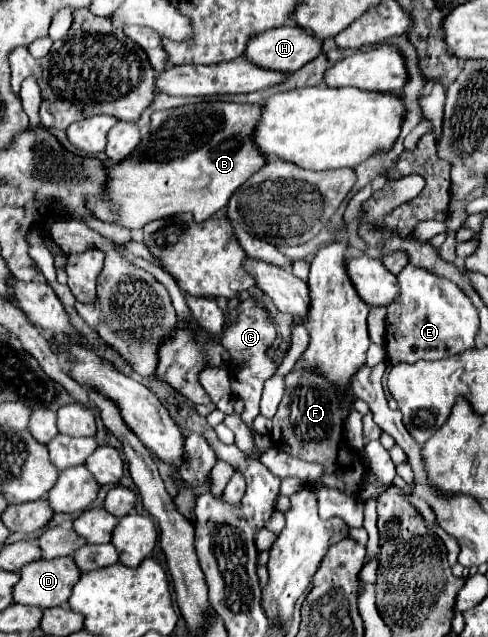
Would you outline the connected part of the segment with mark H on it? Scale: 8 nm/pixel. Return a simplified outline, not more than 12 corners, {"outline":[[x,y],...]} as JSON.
{"outline":[[296,26],[248,40],[258,68],[290,74],[320,54],[322,42]]}

